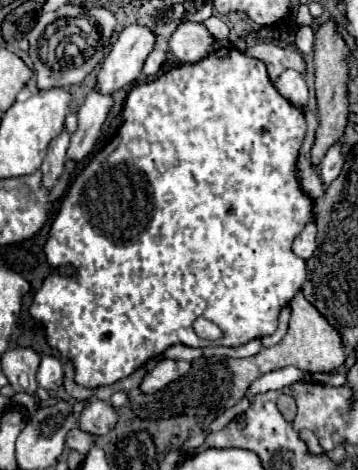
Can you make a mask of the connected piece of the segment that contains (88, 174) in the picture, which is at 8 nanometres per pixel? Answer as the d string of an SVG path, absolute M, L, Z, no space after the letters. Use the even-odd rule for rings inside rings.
M234 47L212 51L206 59L194 65L176 67L162 77L136 85L124 103L122 111L122 127L118 129L116 137L90 161L90 165L76 177L70 185L68 197L64 199L58 217L52 223L50 237L44 245L44 253L48 257L50 267L62 269L58 275L48 275L42 287L36 291L30 315L40 321L46 329L46 339L50 347L58 349L64 357L68 357L76 367L76 383L96 389L100 385L112 385L134 371L138 371L148 359L162 355L168 347L182 343L188 347L210 347L210 345L224 345L224 347L238 347L252 339L262 339L264 335L272 335L278 327L278 315L282 307L286 307L292 297L300 291L302 283L306 281L306 261L296 257L290 249L292 241L300 235L304 225L314 223L316 215L312 213L312 199L300 189L300 179L296 173L296 163L300 155L302 141L306 137L306 119L304 113L298 111L290 101L286 101L270 83L266 65L254 57L240 53ZM132 139L148 141L150 151L148 155L136 159L128 147ZM196 317L206 317L214 321L222 329L222 339L206 341L200 339L192 323Z

